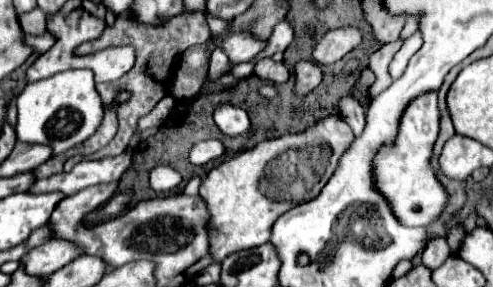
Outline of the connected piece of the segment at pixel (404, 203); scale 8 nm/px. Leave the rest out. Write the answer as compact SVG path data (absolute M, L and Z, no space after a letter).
M422 93L414 97L404 109L394 143L382 145L380 151L374 155L374 187L378 193L382 193L398 223L406 227L428 225L442 213L448 201L448 193L436 181L434 169L430 165L432 147L438 137L438 123L440 111L436 103L436 93Z

